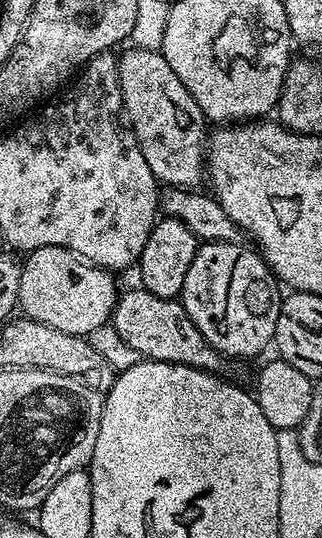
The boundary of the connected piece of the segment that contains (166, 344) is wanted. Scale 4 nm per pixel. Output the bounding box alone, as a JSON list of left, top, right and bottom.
[112,285,223,373]

